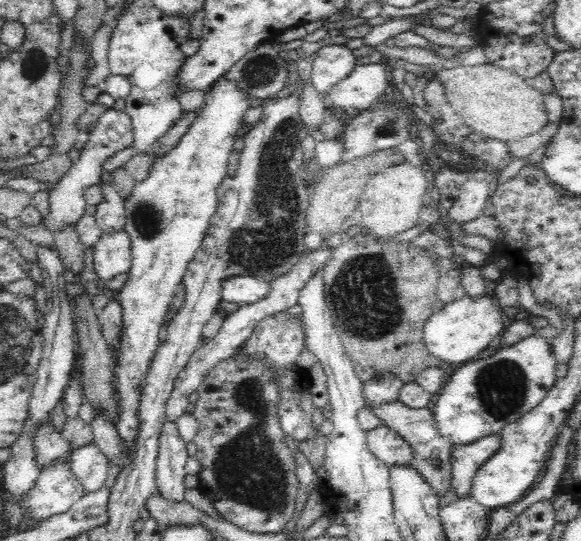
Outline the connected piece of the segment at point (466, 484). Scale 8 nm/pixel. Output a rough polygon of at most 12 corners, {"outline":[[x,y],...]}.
{"outline":[[498,434],[452,447],[451,485],[471,497],[479,466],[500,446]]}

